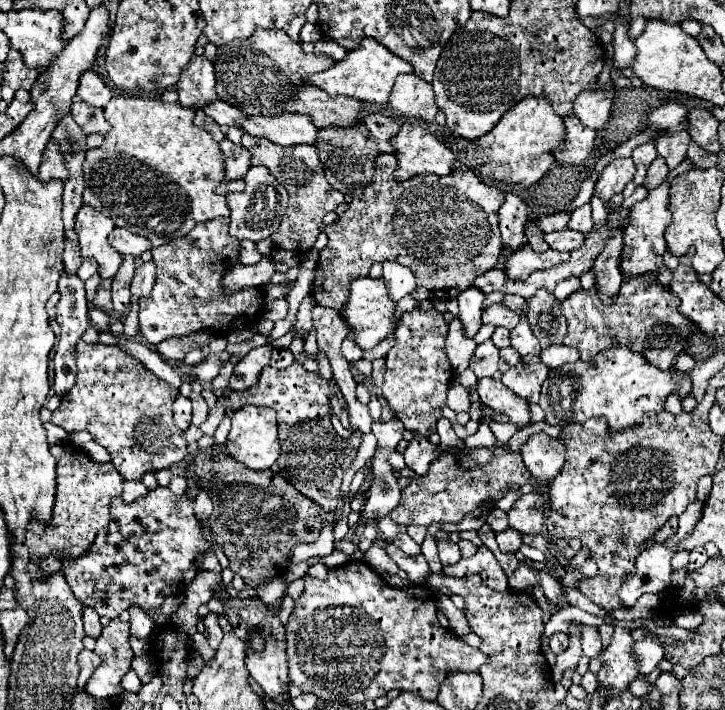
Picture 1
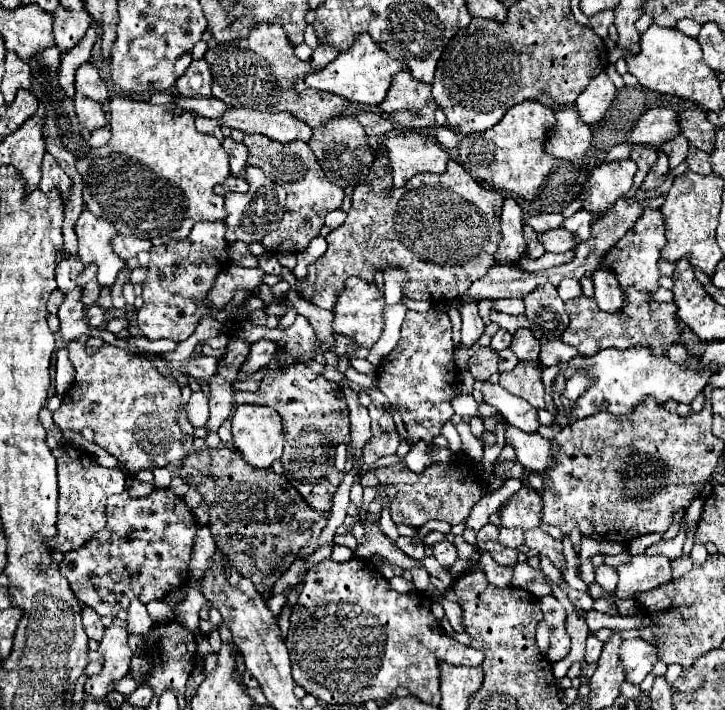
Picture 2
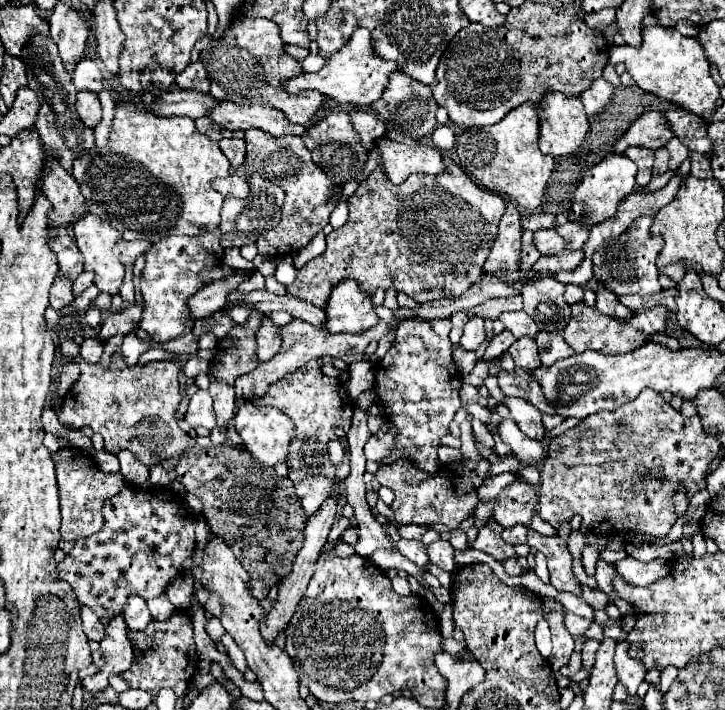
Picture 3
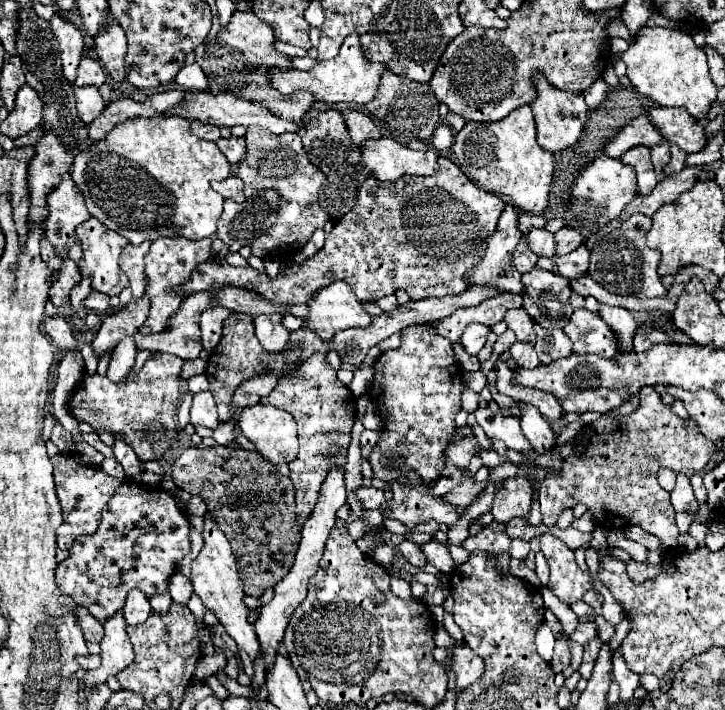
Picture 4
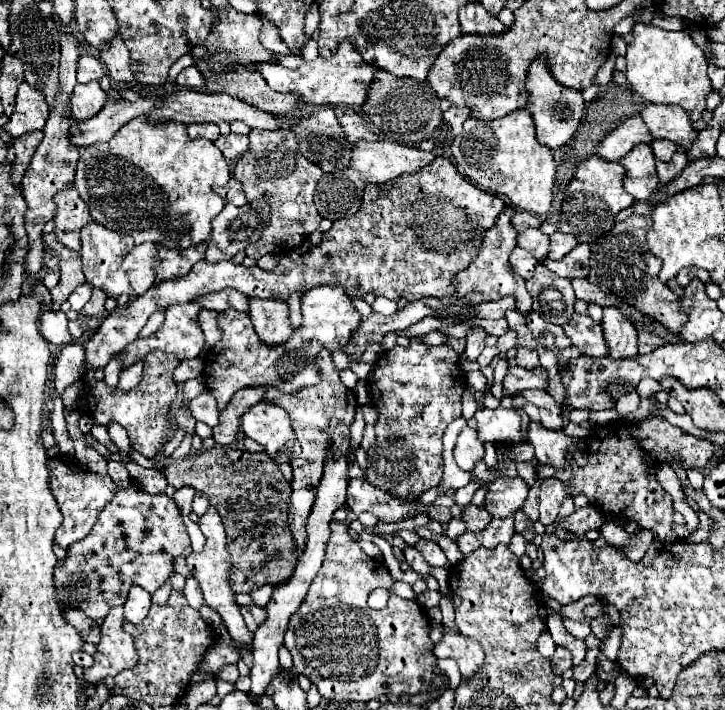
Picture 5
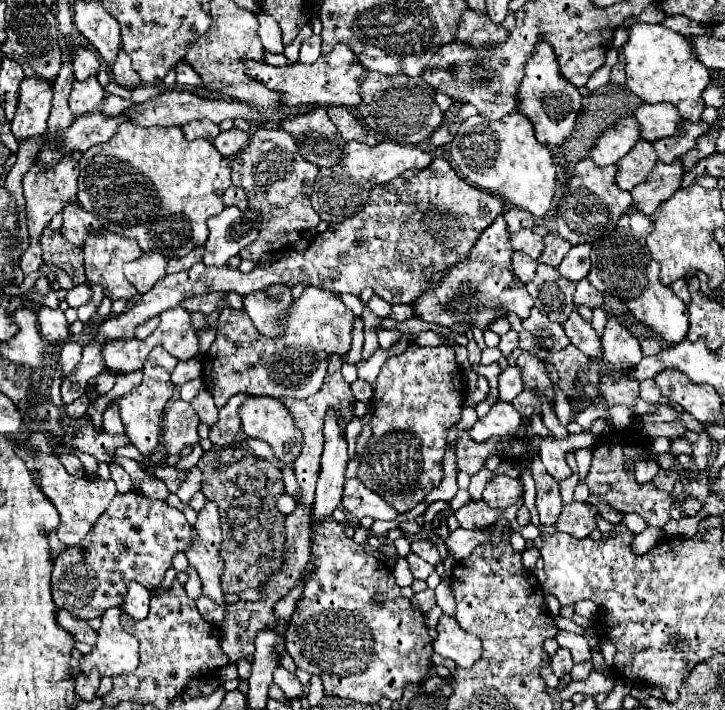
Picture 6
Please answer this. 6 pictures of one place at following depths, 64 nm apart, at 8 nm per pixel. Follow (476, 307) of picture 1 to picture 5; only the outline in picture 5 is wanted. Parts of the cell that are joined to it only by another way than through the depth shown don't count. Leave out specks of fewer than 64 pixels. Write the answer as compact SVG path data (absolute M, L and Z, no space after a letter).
M474 326L468 334L466 334L466 356L468 360L476 360L480 356L480 352L486 346L486 330L482 326Z

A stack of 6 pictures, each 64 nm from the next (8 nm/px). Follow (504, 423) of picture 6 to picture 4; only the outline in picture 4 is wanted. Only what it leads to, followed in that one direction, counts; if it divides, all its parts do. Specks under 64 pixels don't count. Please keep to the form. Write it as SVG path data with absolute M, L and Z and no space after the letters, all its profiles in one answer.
M478 406L474 410L474 416L478 420L478 424L482 426L482 430L486 432L488 438L498 438L502 440L508 448L514 448L522 454L530 454L534 448L530 446L528 438L524 438L518 422L516 422L516 416L504 416L500 412L490 412L488 406Z

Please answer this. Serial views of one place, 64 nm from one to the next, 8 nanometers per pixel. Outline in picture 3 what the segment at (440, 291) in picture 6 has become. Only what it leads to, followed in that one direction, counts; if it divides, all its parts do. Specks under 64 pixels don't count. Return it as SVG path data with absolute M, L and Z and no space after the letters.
M508 202L506 212L498 226L496 242L490 250L488 262L484 264L484 272L492 272L492 274L508 272L508 282L516 282L516 268L520 264L520 248L522 248L520 212L512 202Z

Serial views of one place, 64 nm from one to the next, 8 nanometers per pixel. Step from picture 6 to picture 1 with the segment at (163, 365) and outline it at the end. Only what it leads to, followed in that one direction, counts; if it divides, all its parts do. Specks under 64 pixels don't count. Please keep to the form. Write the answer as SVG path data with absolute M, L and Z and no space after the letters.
M80 340L76 344L76 366L76 384L62 396L60 408L52 414L52 424L66 432L90 432L94 442L108 450L110 462L122 480L140 482L144 474L178 464L186 458L186 440L182 438L182 430L176 426L172 412L178 390L156 378L118 346L104 346L98 342L86 344Z

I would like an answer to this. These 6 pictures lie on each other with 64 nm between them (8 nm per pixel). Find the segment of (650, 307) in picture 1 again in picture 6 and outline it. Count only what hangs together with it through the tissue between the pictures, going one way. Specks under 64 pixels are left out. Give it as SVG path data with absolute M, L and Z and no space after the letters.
M572 312L570 318L564 322L564 330L566 336L570 338L570 342L582 350L586 356L596 358L602 354L602 340L596 334L596 330L592 328L592 324L588 320L584 320L578 312Z

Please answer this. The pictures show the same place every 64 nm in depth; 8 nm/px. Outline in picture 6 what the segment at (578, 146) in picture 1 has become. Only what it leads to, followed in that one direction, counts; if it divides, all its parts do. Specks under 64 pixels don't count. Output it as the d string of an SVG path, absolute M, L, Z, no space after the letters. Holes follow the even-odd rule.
M538 42L532 58L526 62L526 70L524 70L524 78L520 84L520 106L518 110L522 114L526 114L530 118L530 122L534 124L536 130L536 140L540 144L548 144L548 146L562 146L564 140L572 134L574 126L576 126L576 118L578 112L582 108L582 96L578 92L576 86L572 86L570 82L564 82L564 78L560 78L558 66L556 66L556 58L554 52L550 48L550 44L546 42ZM570 92L576 92L576 100L570 106Z

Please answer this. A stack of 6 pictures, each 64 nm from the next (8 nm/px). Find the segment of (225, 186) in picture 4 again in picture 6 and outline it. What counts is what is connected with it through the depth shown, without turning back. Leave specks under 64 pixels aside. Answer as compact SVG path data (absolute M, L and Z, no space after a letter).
M230 186L230 188L226 188L226 190L220 190L218 194L220 194L220 198L222 198L222 202L224 202L226 206L236 206L236 208L240 208L240 210L248 208L246 194L244 194L244 190L238 188L238 186Z

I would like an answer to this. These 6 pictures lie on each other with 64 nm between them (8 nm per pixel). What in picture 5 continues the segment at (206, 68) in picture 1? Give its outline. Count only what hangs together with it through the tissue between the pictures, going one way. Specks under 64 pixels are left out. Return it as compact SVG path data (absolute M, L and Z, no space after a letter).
M188 66L184 68L178 78L176 78L176 84L180 84L182 88L192 88L192 90L202 90L206 86L206 80L204 76L200 74L200 70L196 66Z

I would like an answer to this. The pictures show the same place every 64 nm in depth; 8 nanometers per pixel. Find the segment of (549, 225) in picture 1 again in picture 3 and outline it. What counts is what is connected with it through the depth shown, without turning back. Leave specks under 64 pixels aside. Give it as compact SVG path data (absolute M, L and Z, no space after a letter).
M534 214L528 218L522 218L522 228L524 230L540 230L540 228L554 228L556 224L556 216L554 214Z

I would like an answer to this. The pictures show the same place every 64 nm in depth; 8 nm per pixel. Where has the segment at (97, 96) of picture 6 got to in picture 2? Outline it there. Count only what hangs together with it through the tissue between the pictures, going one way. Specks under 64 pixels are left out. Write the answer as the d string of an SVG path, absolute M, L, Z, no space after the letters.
M82 94L74 96L74 106L76 106L76 116L82 126L88 130L96 130L106 126L106 114L98 102L88 102L88 98L82 98Z

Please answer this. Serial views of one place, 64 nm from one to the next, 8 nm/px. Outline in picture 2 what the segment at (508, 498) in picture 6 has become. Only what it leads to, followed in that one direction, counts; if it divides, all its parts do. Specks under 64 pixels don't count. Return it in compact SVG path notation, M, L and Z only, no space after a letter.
M522 486L514 496L510 496L508 506L500 508L502 524L506 528L532 530L542 526L542 496L530 488Z

